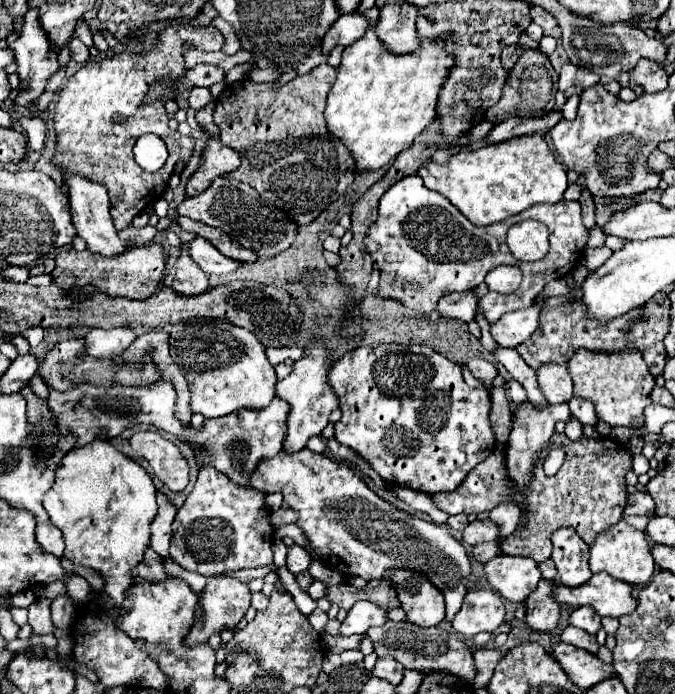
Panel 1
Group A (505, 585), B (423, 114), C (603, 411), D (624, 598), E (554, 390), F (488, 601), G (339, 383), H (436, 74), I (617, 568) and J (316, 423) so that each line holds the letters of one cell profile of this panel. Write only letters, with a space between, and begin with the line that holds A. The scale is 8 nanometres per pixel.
A
B H
C
D
E
F
G
I
J

